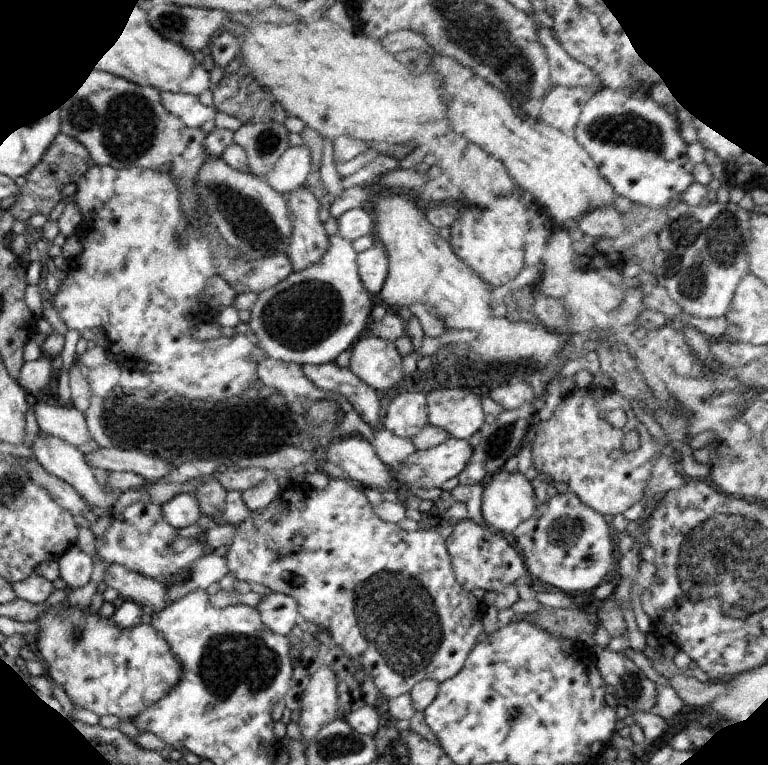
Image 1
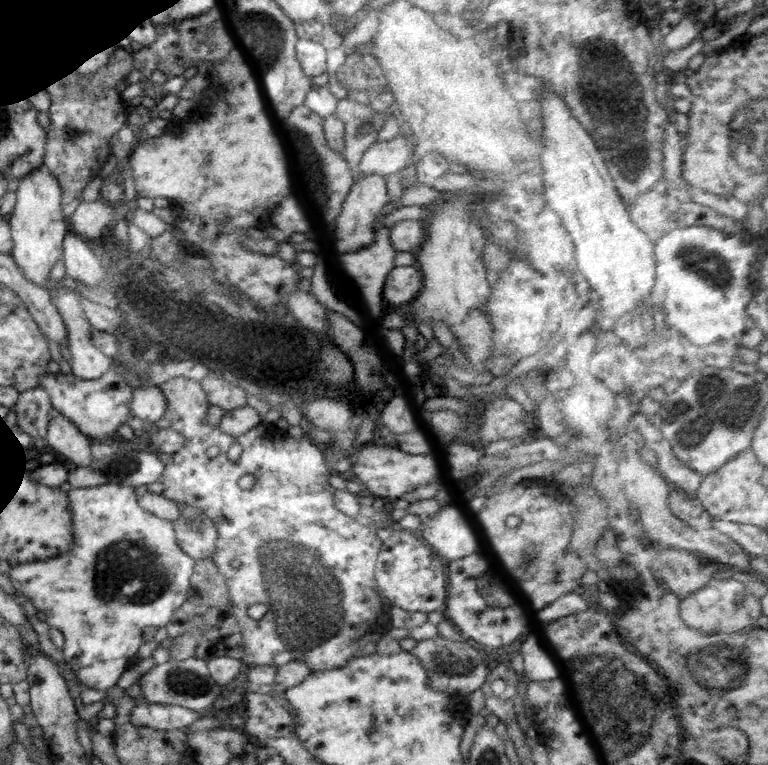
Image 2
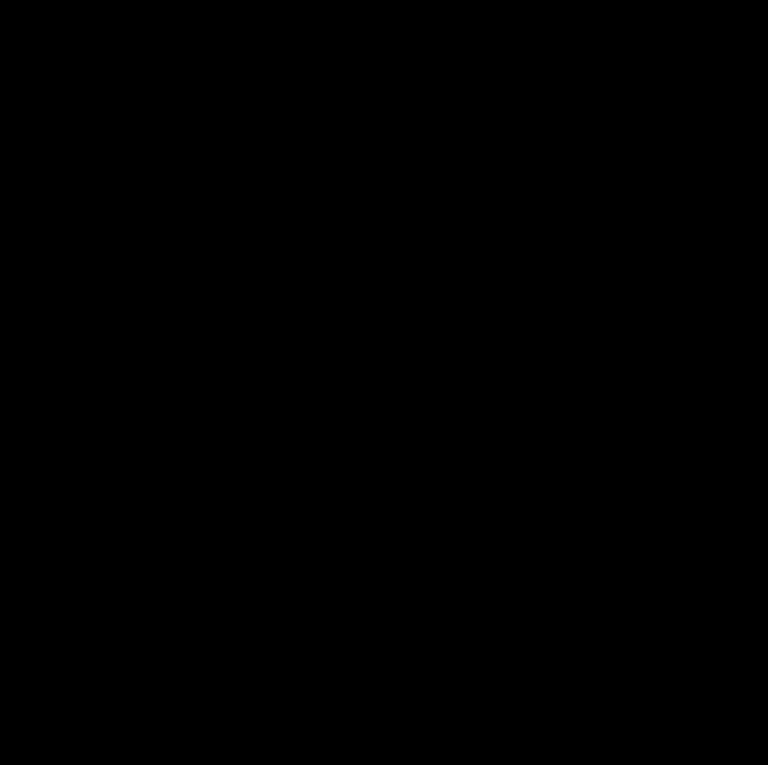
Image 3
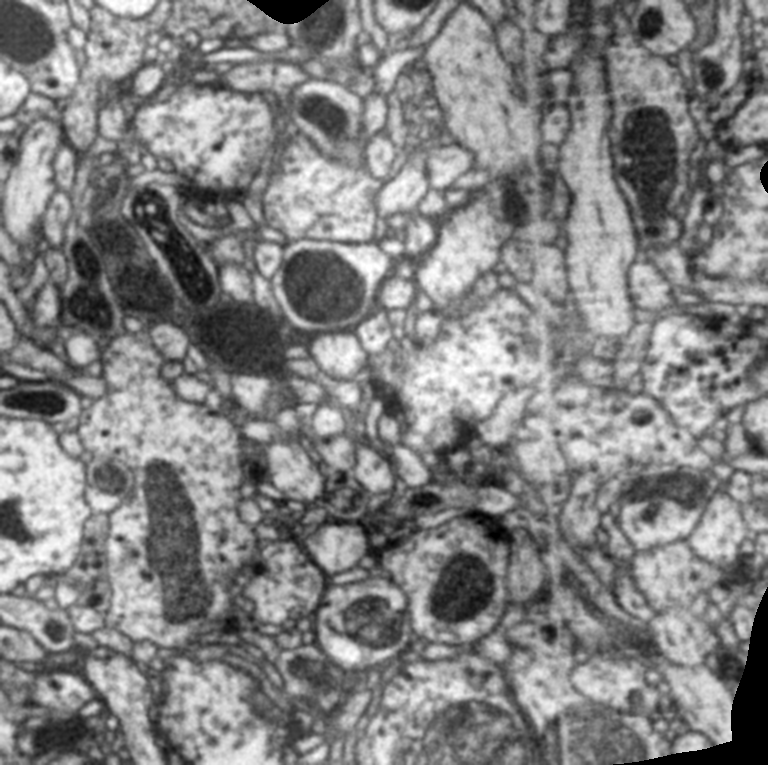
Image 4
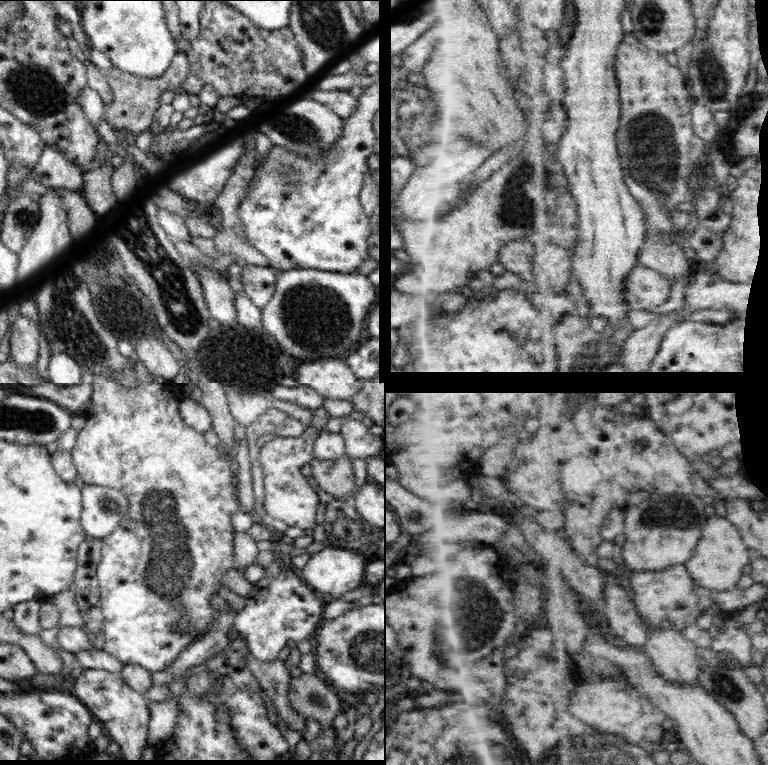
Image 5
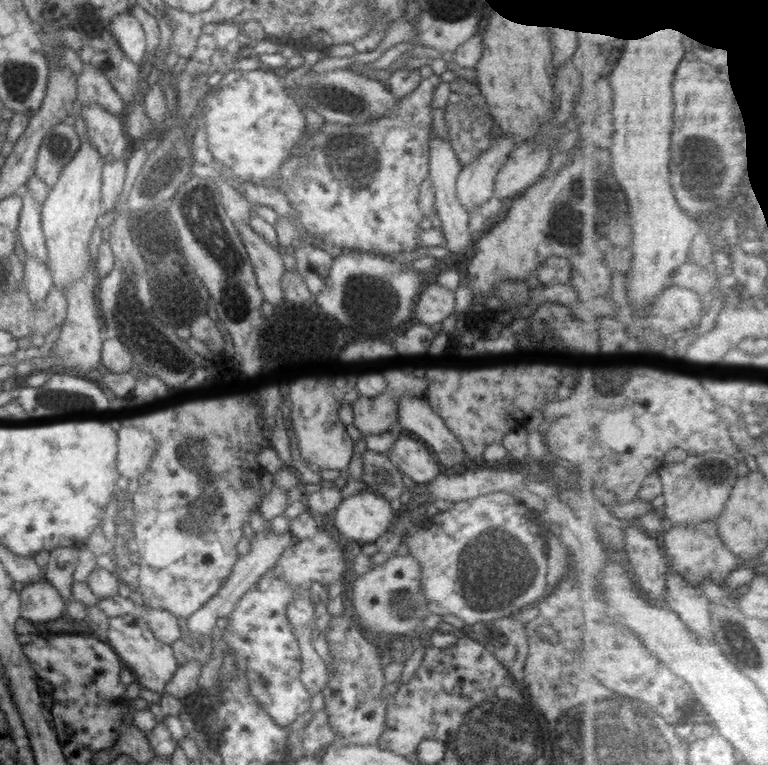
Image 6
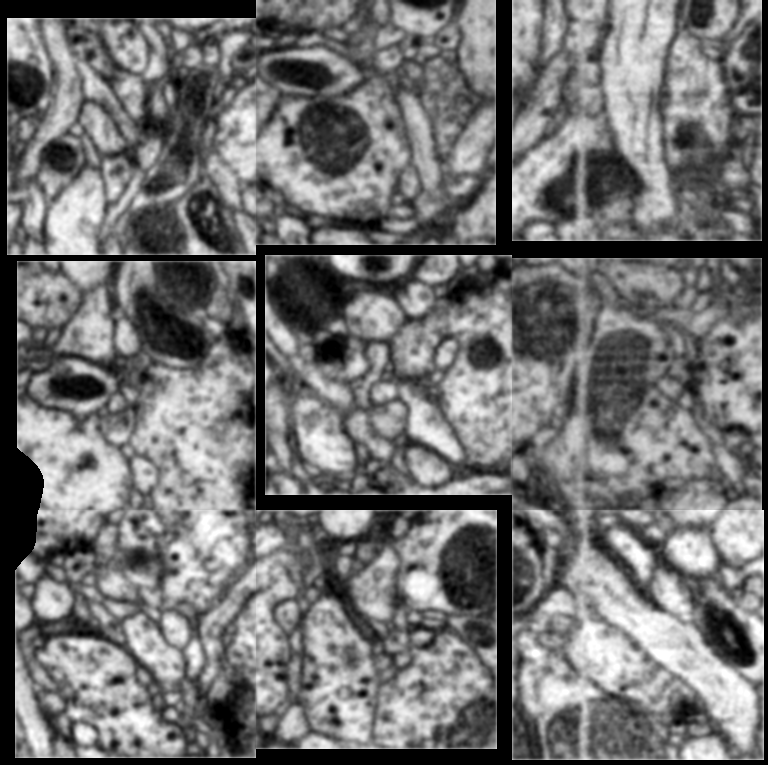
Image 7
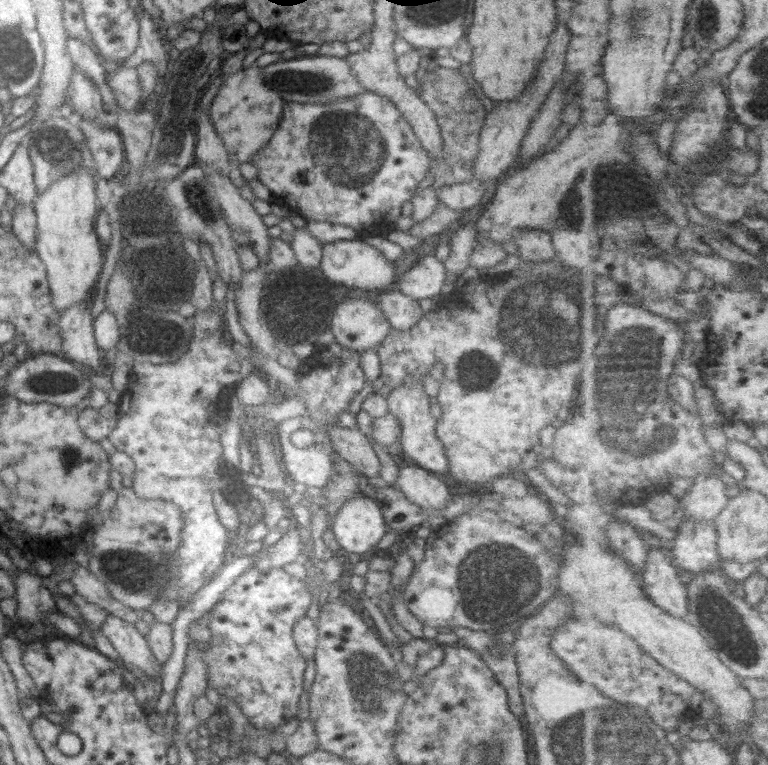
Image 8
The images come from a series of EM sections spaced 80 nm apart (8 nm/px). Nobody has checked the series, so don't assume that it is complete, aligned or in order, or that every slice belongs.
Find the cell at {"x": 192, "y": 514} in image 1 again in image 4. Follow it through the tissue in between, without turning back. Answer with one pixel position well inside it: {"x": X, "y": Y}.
{"x": 80, "y": 350}

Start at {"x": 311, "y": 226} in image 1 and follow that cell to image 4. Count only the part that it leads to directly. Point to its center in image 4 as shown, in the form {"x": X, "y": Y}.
{"x": 401, "y": 195}

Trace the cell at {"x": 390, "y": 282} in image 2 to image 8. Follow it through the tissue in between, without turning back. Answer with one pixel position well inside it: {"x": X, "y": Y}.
{"x": 424, "y": 280}

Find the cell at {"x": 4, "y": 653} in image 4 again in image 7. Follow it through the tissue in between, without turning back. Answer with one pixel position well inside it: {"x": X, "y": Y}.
{"x": 52, "y": 602}

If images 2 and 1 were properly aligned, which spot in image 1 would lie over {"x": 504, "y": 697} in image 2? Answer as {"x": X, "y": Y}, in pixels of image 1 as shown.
{"x": 619, "y": 626}

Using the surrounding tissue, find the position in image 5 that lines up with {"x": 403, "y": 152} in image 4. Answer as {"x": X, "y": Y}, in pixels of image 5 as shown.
{"x": 407, "y": 167}

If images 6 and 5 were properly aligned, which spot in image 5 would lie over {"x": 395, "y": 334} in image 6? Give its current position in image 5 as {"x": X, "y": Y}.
{"x": 343, "y": 348}

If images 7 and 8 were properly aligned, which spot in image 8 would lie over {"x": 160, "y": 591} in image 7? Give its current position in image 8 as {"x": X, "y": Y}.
{"x": 145, "y": 598}

